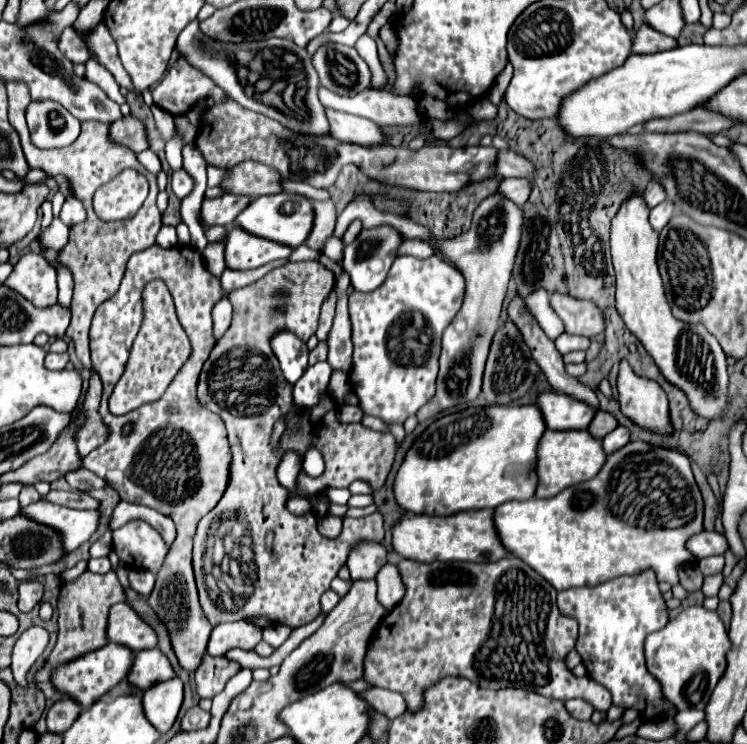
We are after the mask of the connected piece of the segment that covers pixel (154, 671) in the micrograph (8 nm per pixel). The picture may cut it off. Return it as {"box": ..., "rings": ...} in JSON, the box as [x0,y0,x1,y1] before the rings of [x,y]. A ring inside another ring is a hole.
{"box":[128,647,176,689],"rings":[[[154,647],[154,649],[136,653],[128,681],[140,689],[148,689],[154,683],[168,681],[174,677],[176,677],[176,673],[174,673],[168,657],[158,647]]]}

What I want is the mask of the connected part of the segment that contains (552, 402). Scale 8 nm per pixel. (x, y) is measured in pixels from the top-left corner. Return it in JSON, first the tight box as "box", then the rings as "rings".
{"box":[538,393,596,429],"rings":[[[542,393],[538,397],[538,407],[544,415],[548,429],[588,429],[592,423],[592,415],[596,415],[596,407],[588,407],[588,403],[580,403],[564,393]]]}

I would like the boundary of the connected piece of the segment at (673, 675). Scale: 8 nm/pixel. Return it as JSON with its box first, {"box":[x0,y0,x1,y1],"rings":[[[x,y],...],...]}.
{"box":[644,607,730,709],"rings":[[[688,607],[676,619],[652,635],[644,643],[646,667],[660,681],[668,701],[682,709],[704,709],[708,699],[724,675],[726,653],[730,651],[730,639],[718,613],[706,611],[704,607]]]}

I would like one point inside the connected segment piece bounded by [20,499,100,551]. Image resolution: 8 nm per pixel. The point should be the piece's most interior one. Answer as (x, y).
(77, 527)

